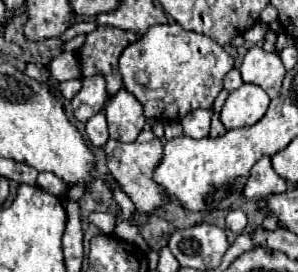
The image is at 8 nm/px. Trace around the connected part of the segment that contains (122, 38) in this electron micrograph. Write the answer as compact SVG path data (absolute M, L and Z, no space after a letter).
M99 24L97 30L85 36L85 44L77 50L83 76L105 76L109 96L121 90L121 76L117 72L117 60L125 46L133 44L137 34L113 26Z

